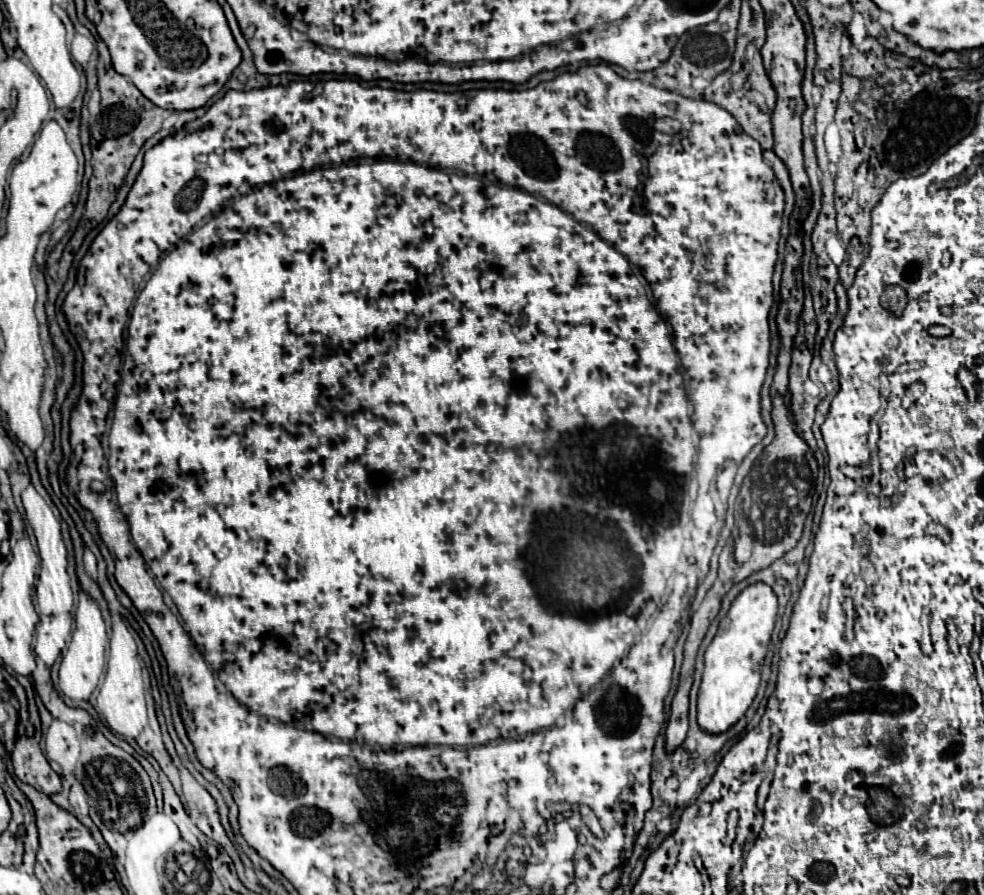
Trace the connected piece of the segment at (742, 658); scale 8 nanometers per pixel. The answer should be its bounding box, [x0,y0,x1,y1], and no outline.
[697,583,777,733]

